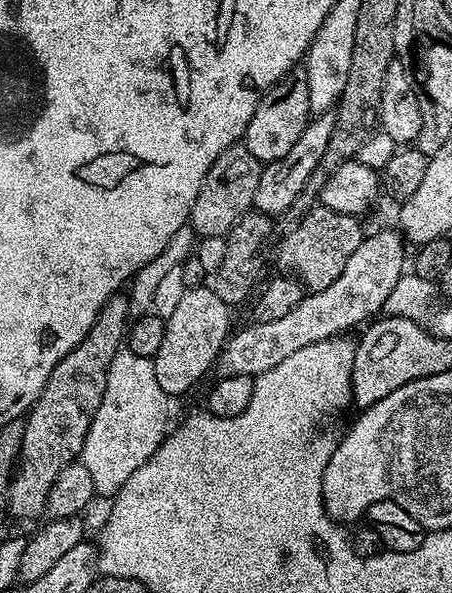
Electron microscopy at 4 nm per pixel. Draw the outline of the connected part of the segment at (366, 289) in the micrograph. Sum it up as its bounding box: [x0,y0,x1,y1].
[214,229,406,379]

